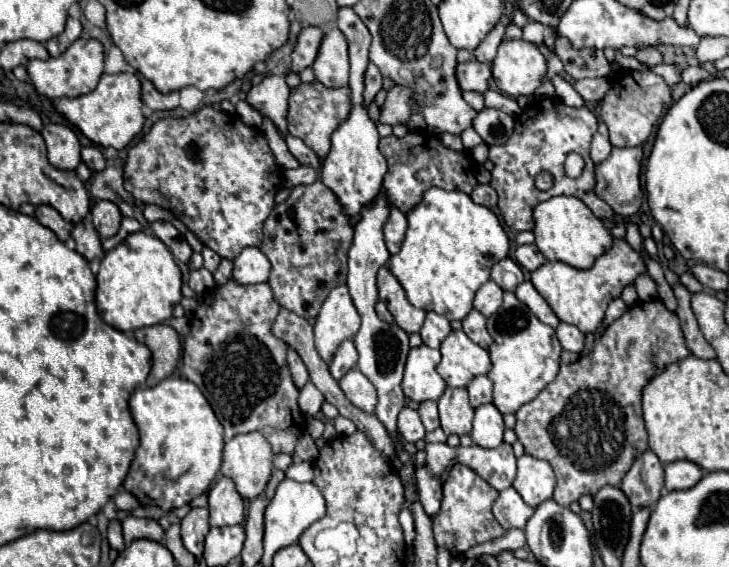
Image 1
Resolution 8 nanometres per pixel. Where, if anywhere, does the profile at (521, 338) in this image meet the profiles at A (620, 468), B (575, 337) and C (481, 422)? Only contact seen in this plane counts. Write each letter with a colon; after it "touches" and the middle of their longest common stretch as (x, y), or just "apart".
A: touches (541, 390)
B: touches (558, 339)
C: touches (497, 408)

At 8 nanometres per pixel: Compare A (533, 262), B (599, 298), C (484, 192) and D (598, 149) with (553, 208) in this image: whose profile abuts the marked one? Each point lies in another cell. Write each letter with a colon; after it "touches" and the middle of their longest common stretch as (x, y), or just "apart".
A: touches (540, 251)
B: touches (578, 267)
C: apart
D: apart

